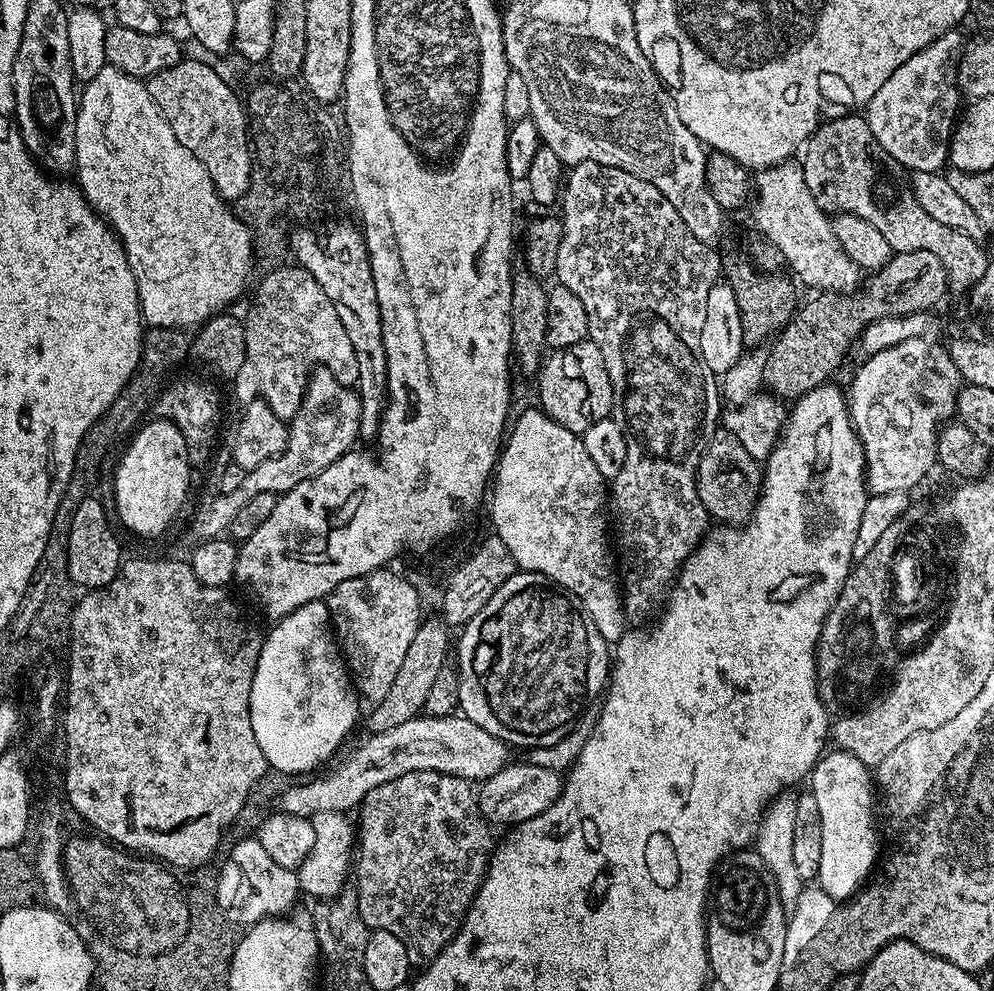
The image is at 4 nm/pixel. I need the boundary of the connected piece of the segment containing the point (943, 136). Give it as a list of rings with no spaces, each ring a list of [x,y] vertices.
[[[953,30],[942,34],[933,44],[902,62],[866,105],[866,119],[874,138],[909,173],[938,172],[949,163],[949,144],[962,108],[962,93],[955,81],[956,61],[966,40],[958,33]]]

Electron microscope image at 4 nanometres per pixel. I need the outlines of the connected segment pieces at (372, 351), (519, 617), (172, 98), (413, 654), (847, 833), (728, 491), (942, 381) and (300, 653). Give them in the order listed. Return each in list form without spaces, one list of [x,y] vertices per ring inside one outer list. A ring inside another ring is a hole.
[[[349,224],[347,228],[335,228],[332,236],[294,235],[290,248],[295,257],[303,257],[304,263],[300,267],[316,279],[322,290],[326,290],[326,298],[334,302],[338,318],[342,318],[342,326],[346,326],[346,334],[350,337],[350,344],[354,346],[356,358],[354,387],[360,394],[360,440],[375,441],[380,434],[384,411],[388,408],[388,367],[386,346],[382,342],[382,320],[377,319],[373,299],[376,290],[368,273],[360,236],[352,231],[352,224]]]
[[[517,570],[510,578],[506,578],[506,582],[502,582],[502,586],[498,586],[494,598],[490,598],[490,602],[486,602],[486,606],[482,606],[482,610],[478,610],[478,614],[474,614],[474,618],[470,618],[468,624],[465,624],[459,634],[461,634],[460,645],[457,648],[455,645],[454,648],[454,660],[457,660],[455,663],[458,665],[460,681],[459,711],[467,720],[482,726],[482,730],[494,734],[494,738],[498,738],[513,749],[527,750],[542,746],[554,746],[554,742],[558,742],[558,738],[566,738],[566,734],[570,734],[573,726],[580,721],[582,713],[591,705],[588,703],[596,695],[599,697],[605,691],[610,679],[610,645],[602,638],[598,626],[594,626],[594,618],[590,618],[590,614],[584,611],[583,607],[559,584],[554,583],[550,577],[544,576],[541,572]]]
[[[180,59],[177,64],[170,66],[170,70],[162,70],[158,74],[149,76],[147,81],[148,93],[154,98],[158,110],[170,122],[170,130],[174,130],[174,138],[190,150],[206,166],[210,178],[220,195],[229,202],[239,201],[247,194],[250,186],[252,170],[252,150],[249,141],[247,122],[242,118],[244,106],[239,95],[232,93],[232,88],[211,68],[200,60]]]
[[[424,618],[420,622],[417,634],[406,651],[406,658],[403,659],[398,675],[386,693],[386,698],[371,705],[372,713],[368,716],[367,729],[369,733],[394,730],[394,726],[402,726],[402,722],[410,722],[424,712],[424,703],[430,698],[430,686],[434,686],[438,674],[450,660],[450,644],[448,648],[450,628],[443,619],[435,619]]]
[[[828,750],[812,769],[810,790],[818,801],[818,814],[822,814],[822,862],[818,862],[816,875],[818,887],[830,894],[830,898],[847,902],[873,879],[872,871],[875,868],[877,871],[882,856],[880,832],[876,829],[878,788],[869,765],[849,752]]]
[[[718,430],[710,439],[702,458],[698,462],[696,471],[696,489],[698,498],[702,502],[704,509],[708,511],[709,517],[713,521],[721,522],[726,526],[743,526],[752,518],[752,513],[756,510],[756,501],[760,499],[760,489],[762,487],[762,468],[754,457],[746,452],[744,446],[730,431]]]
[[[932,338],[907,340],[898,346],[871,353],[867,359],[852,380],[850,407],[852,425],[864,446],[868,490],[873,496],[893,494],[894,491],[911,493],[912,487],[922,483],[924,475],[932,467],[937,467],[937,433],[945,422],[957,415],[962,377],[951,351],[935,344]]]
[[[324,600],[298,606],[298,610],[286,614],[271,627],[267,629],[262,654],[258,654],[258,666],[254,670],[254,686],[250,690],[250,726],[254,726],[254,738],[258,738],[258,746],[262,746],[262,754],[268,760],[269,769],[312,774],[319,769],[316,768],[319,764],[329,763],[327,760],[351,734],[361,701],[338,647],[331,615]]]

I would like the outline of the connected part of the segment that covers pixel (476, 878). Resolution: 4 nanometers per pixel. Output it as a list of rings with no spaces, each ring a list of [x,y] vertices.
[[[434,770],[402,774],[402,778],[370,790],[359,812],[358,855],[354,860],[358,914],[362,914],[362,922],[370,930],[390,930],[395,934],[406,946],[413,966],[427,966],[454,939],[478,894],[494,851],[493,829],[480,813],[473,785]]]

